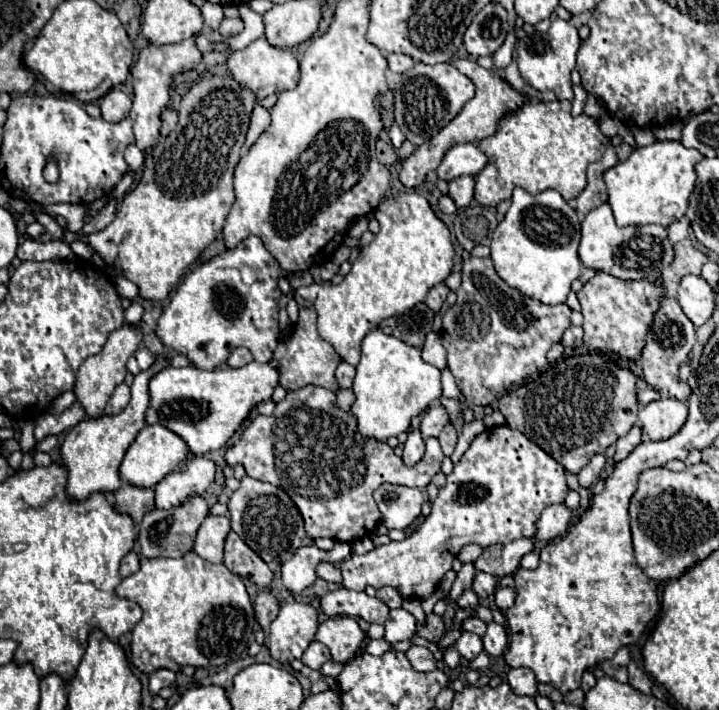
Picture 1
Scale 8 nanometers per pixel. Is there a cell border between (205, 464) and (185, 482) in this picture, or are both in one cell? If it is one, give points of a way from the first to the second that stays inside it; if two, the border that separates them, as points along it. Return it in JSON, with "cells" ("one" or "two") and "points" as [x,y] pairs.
{"cells":"one","points":[[196,476]]}

